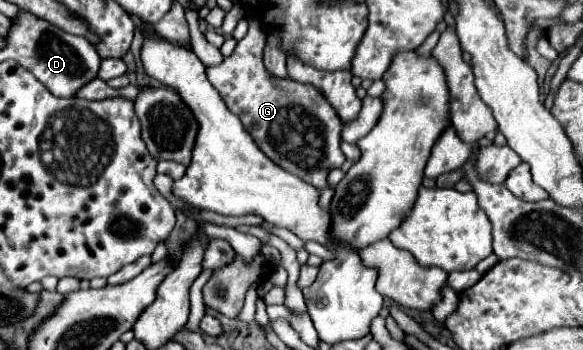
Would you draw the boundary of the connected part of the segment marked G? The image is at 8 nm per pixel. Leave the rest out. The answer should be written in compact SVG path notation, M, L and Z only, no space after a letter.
M250 18L248 34L236 44L232 56L224 58L222 64L206 68L210 84L218 90L224 104L236 114L246 132L254 138L258 148L280 168L300 176L304 182L318 190L328 188L328 172L344 164L340 150L340 118L330 108L324 96L308 84L294 80L278 80L270 76L262 64L262 48L266 46L264 26Z

